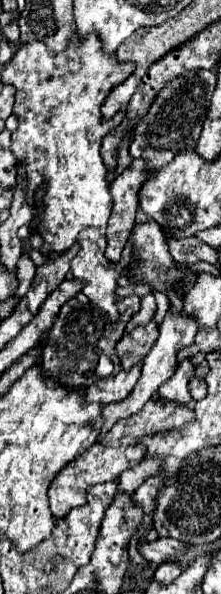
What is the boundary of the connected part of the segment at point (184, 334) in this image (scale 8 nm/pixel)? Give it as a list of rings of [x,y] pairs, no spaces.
[[[168,309],[164,321],[160,323],[160,337],[156,341],[156,345],[150,349],[150,353],[144,357],[144,361],[142,361],[142,373],[140,373],[140,379],[138,379],[136,387],[132,389],[132,393],[126,399],[118,401],[118,403],[108,403],[108,405],[102,407],[102,423],[104,423],[104,427],[102,427],[98,439],[102,439],[118,419],[124,419],[124,417],[130,417],[130,415],[138,413],[146,405],[146,401],[150,401],[150,397],[158,391],[158,387],[174,375],[174,369],[178,365],[176,355],[178,355],[178,351],[182,347],[194,343],[196,331],[198,331],[198,321],[194,321],[194,317],[174,315],[172,309]]]

